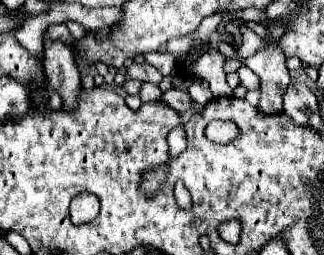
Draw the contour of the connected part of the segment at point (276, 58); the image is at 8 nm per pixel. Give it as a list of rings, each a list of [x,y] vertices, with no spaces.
[[[272,42],[252,58],[244,60],[230,59],[224,66],[226,74],[236,72],[240,66],[248,66],[254,74],[260,78],[260,102],[258,108],[270,116],[270,114],[282,114],[282,96],[286,92],[286,86],[290,84],[290,74],[286,68],[286,58],[282,50]]]

